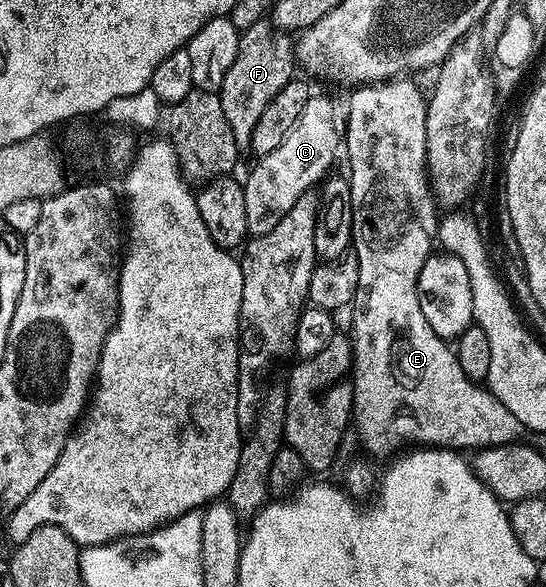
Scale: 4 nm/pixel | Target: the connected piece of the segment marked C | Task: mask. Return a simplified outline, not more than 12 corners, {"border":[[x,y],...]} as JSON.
{"border":[[310,94],[283,145],[243,179],[249,235],[330,174],[343,119]]}

